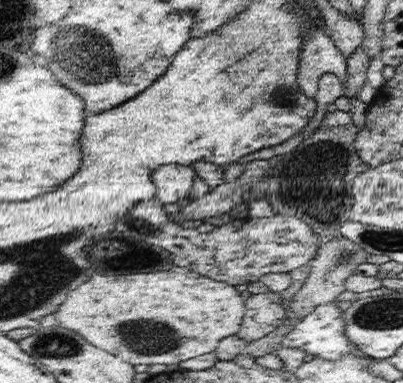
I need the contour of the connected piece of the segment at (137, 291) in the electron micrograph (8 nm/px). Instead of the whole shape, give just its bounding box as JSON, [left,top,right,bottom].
[56,270,245,365]

